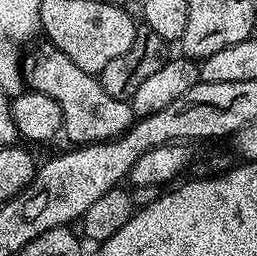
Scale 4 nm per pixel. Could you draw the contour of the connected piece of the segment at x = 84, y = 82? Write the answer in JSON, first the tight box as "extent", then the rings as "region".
{"extent":[28,49,134,144],"region":[[[55,49],[33,67],[28,81],[33,90],[54,98],[58,109],[62,109],[63,134],[68,135],[72,142],[69,144],[106,143],[124,134],[134,122],[131,102],[106,94],[95,76],[78,68],[74,61]]]}

